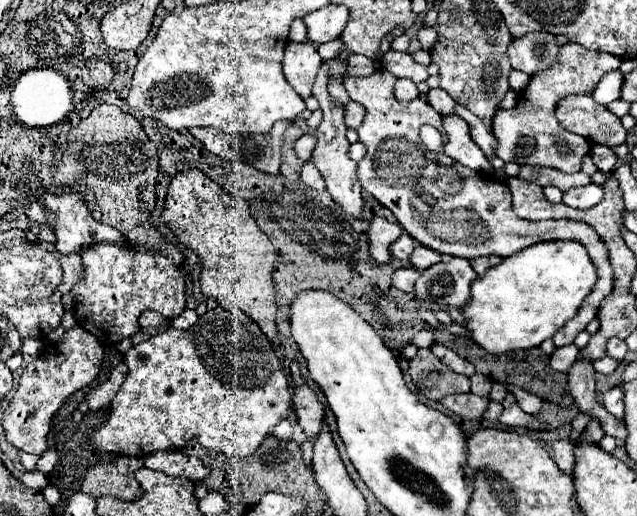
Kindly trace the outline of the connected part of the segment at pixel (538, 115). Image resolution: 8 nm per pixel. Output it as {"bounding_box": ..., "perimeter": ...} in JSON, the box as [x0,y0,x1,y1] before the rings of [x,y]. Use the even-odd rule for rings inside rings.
{"bounding_box":[491,42,621,172],"perimeter":[[[575,42],[565,44],[557,56],[557,62],[537,76],[531,78],[527,90],[521,94],[519,104],[513,110],[499,110],[491,124],[491,132],[497,140],[495,156],[503,162],[515,164],[531,164],[531,166],[547,166],[557,168],[561,172],[579,172],[581,158],[589,154],[591,144],[587,140],[577,140],[577,134],[559,128],[555,118],[555,106],[563,96],[569,94],[591,94],[601,80],[601,76],[609,70],[621,66],[621,58],[615,58],[605,52],[591,52]],[[565,140],[569,152],[563,154],[557,150],[557,142]]]}

